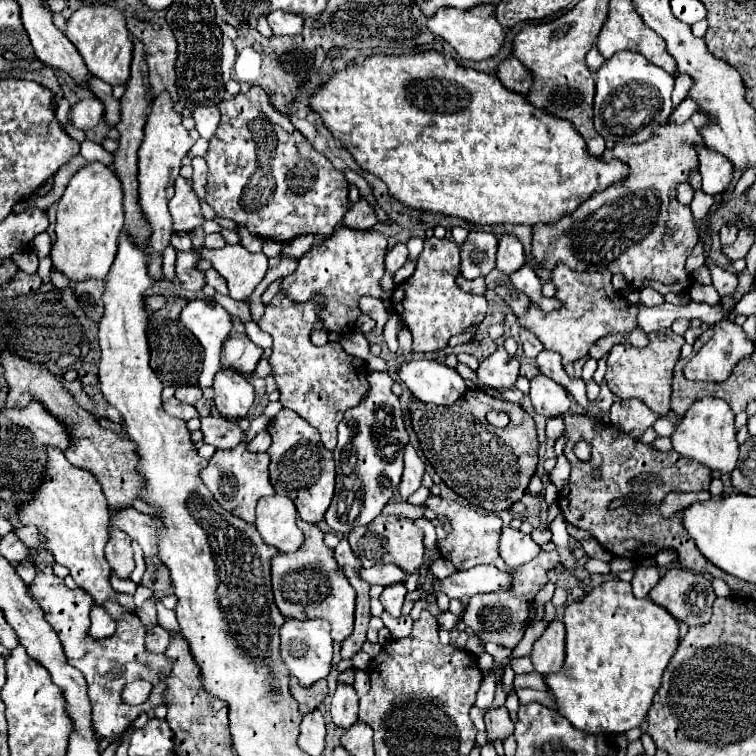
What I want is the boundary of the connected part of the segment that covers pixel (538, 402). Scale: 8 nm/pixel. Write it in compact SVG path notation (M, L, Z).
M537 374L531 380L529 398L531 398L535 412L545 416L545 418L565 414L569 410L569 404L571 404L569 394L559 384L555 384L551 378L545 378L543 374Z

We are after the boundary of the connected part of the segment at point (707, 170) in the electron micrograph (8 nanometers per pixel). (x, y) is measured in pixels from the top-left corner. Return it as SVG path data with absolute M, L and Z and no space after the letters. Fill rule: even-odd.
M705 145L696 148L699 156L699 173L702 177L701 190L709 196L721 196L729 190L735 166L725 156L711 152Z

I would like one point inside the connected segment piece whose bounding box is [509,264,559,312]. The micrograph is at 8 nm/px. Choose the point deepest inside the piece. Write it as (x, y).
(526, 280)

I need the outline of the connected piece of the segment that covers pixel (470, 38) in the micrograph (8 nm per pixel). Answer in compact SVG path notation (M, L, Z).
M477 4L469 10L459 10L459 8L449 8L449 6L439 8L435 16L425 20L425 26L429 32L449 42L455 48L455 52L465 60L485 60L497 54L505 38L505 32L495 18L495 4Z

